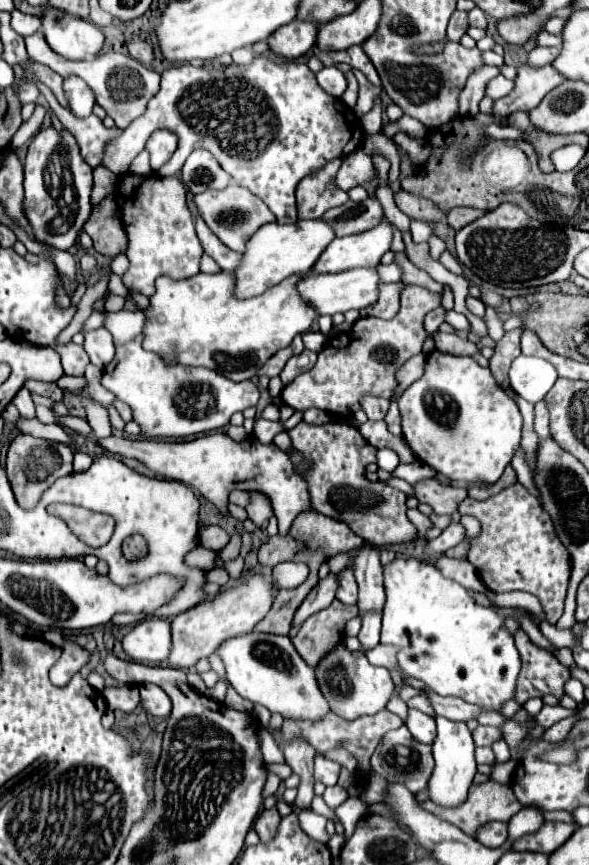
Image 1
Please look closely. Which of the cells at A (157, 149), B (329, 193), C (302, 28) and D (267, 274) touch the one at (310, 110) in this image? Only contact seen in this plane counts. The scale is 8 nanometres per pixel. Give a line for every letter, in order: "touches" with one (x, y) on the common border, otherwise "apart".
A: touches (166, 128)
B: touches (307, 176)
C: touches (282, 58)
D: touches (286, 223)

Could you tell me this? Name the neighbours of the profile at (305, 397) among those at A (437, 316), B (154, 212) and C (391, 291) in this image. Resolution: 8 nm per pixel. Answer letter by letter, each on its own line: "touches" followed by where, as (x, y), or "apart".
A: touches (425, 316)
B: apart
C: touches (394, 315)

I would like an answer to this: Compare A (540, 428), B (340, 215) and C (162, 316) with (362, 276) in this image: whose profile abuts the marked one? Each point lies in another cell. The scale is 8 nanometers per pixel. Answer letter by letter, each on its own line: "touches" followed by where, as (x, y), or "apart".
A: apart
B: apart
C: touches (304, 299)

